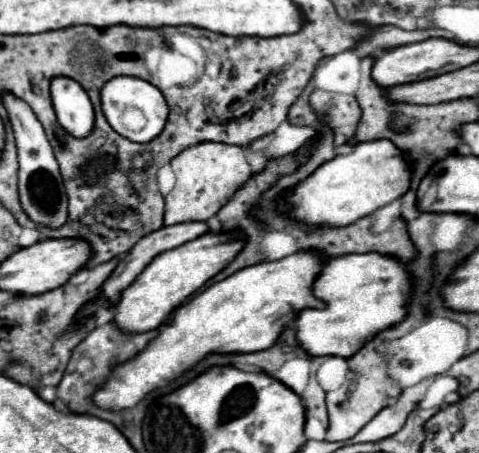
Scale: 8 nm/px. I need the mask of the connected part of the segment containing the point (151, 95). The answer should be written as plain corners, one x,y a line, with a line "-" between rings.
115,77
105,83
105,87
101,89
101,103
109,125
135,143
153,141
163,131
169,115
169,107
163,93
151,83
137,77

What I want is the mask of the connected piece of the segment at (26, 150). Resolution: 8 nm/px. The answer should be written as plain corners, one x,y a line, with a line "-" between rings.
5,95
3,99
5,109
9,113
9,121
15,131
17,153
19,153
19,201
27,213
27,217
43,227
57,229
67,221
67,193
63,185
63,177
59,173
59,163
53,155
53,147
39,123
33,115
31,107
21,101
13,99
13,95

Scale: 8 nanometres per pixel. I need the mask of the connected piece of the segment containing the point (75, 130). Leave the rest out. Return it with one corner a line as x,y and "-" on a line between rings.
57,77
51,83
57,123
73,137
87,137
95,125
95,111
87,91
73,79

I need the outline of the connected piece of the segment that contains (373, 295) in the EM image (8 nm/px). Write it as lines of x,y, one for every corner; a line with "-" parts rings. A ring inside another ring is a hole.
339,255
323,259
321,273
313,283
313,295
321,299
325,307
303,309
293,319
299,347
311,357
337,355
347,359
365,341
405,317
409,273
397,259
385,259
385,255

